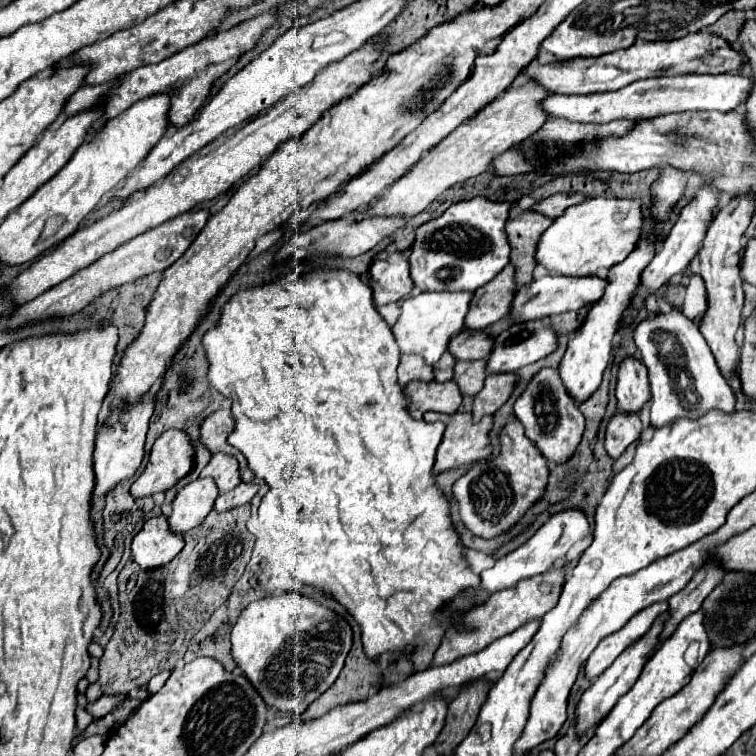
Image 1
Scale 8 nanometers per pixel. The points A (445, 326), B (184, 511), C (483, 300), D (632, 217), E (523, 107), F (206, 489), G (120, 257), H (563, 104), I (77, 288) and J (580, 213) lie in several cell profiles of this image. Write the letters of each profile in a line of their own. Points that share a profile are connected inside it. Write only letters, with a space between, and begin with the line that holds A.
A
B F
C
D J
E
G I
H

